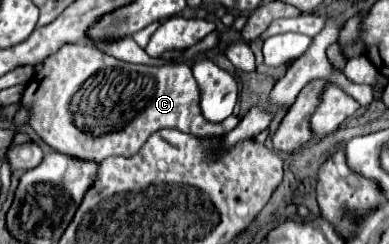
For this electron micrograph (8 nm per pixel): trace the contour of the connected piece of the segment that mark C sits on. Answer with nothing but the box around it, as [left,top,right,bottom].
[24,43,238,161]

